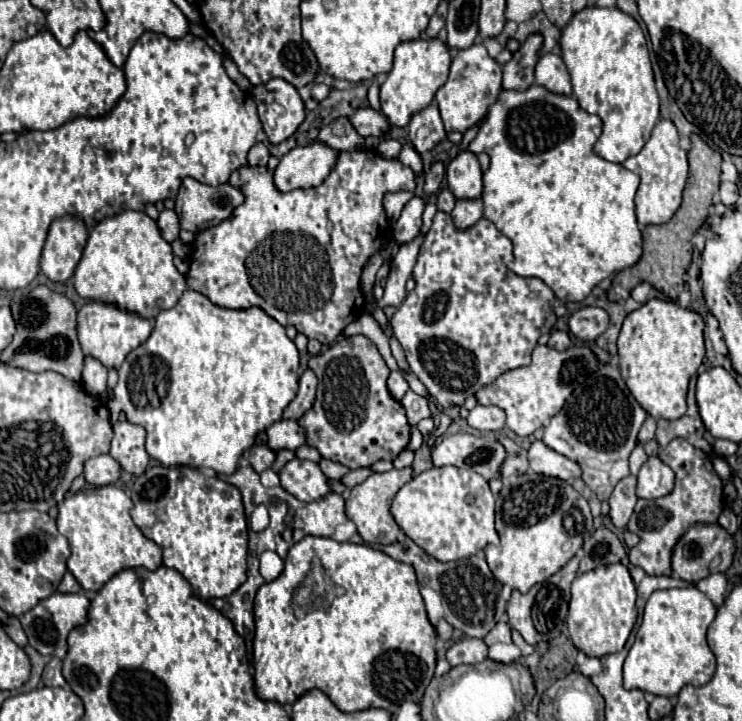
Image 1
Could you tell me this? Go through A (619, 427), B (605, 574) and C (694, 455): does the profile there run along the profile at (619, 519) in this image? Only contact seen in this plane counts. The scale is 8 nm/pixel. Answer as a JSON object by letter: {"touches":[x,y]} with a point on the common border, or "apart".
{"A":{"touches":[616,484]},"B":"apart","C":{"touches":[632,513]}}

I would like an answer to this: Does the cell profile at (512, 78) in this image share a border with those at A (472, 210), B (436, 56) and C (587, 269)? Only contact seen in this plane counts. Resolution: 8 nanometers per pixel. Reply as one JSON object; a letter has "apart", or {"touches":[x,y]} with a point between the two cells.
{"A":"apart","B":"apart","C":{"touches":[519,90]}}

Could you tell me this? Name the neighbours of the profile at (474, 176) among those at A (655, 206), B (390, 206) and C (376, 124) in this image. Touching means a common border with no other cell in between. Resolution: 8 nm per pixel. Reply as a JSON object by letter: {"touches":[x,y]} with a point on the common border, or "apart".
{"A":"apart","B":"apart","C":"apart"}

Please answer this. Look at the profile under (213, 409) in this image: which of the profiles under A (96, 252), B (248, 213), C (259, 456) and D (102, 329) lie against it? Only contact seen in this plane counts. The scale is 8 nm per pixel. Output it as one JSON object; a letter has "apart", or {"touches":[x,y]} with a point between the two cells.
{"A":{"touches":[170,307]},"B":{"touches":[235,308]},"C":{"touches":[246,450]},"D":{"touches":[136,347]}}

